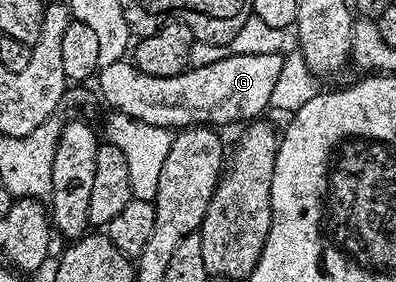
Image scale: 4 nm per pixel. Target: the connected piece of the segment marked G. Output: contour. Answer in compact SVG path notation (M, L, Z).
M279 53L266 55L232 55L216 60L212 64L190 67L176 76L150 76L137 68L128 59L120 60L111 65L101 67L97 72L96 84L101 97L108 105L108 109L130 115L148 126L163 129L181 130L194 125L221 127L232 123L250 123L259 118L264 109L268 109L272 102L275 84L278 83L279 72L285 56Z

